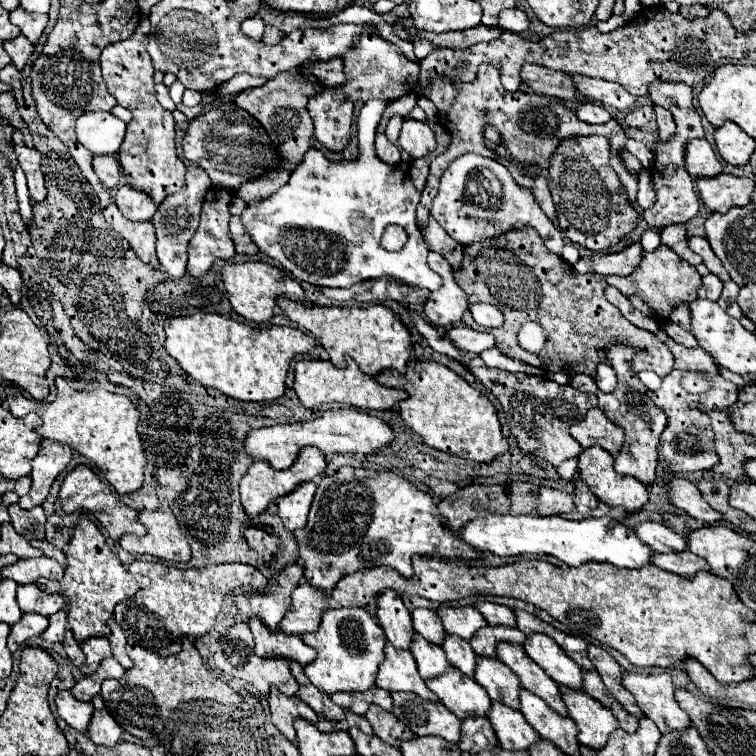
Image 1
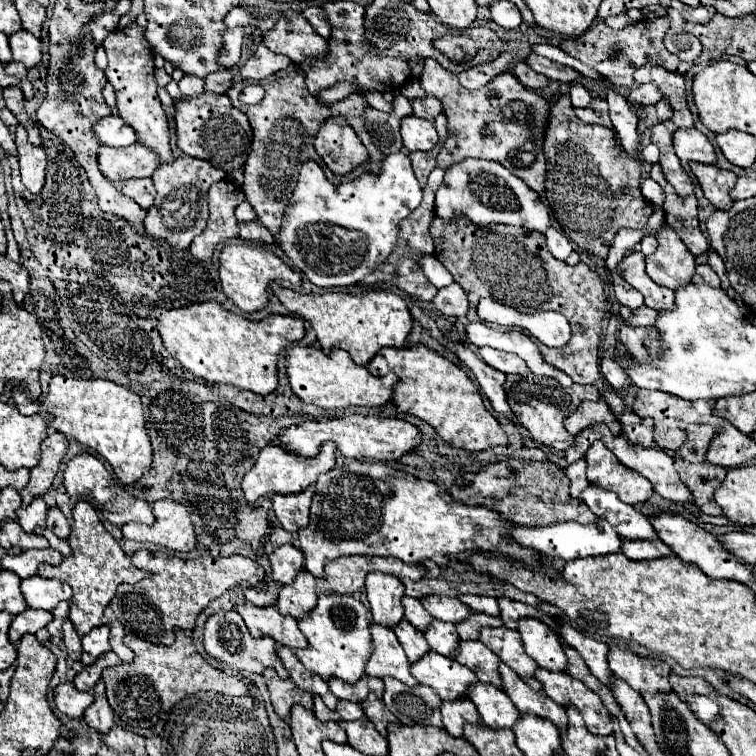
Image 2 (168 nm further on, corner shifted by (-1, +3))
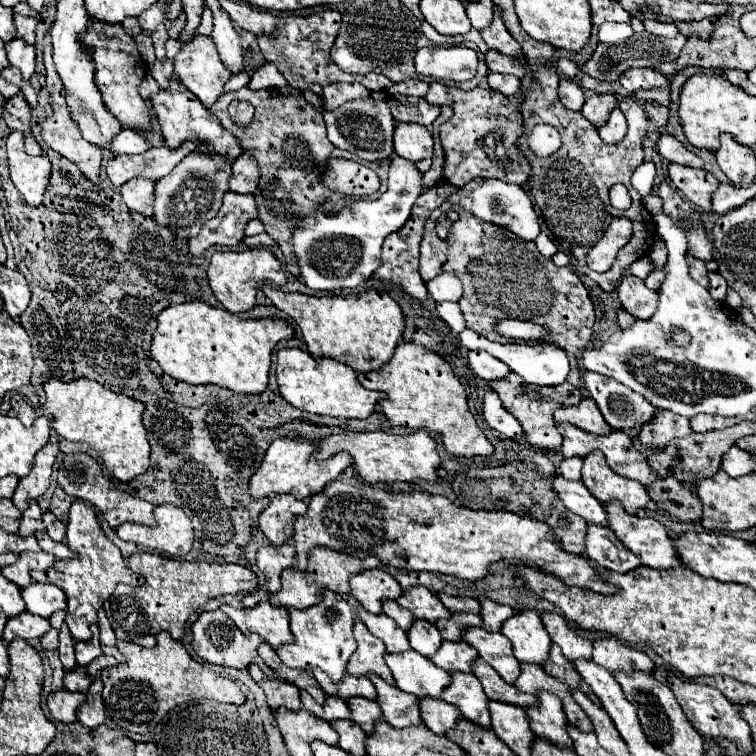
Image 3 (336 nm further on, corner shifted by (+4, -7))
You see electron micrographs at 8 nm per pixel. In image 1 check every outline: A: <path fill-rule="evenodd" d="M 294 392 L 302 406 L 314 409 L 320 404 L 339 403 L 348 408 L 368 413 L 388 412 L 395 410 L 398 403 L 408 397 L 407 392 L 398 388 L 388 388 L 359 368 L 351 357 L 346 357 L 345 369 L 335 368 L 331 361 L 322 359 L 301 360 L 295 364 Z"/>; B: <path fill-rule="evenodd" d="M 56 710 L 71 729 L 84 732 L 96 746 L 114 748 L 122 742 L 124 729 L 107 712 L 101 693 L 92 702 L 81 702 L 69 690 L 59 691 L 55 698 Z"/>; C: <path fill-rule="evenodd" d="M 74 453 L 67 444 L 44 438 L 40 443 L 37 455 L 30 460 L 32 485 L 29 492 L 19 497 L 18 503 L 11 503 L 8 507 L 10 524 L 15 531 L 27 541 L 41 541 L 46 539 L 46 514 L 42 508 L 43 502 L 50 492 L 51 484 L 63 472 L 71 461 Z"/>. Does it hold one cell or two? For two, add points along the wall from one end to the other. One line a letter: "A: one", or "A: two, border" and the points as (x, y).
A: one
B: two, border (92, 702), (93, 711), (86, 732)
C: two, border (17, 503), (24, 509), (41, 505)

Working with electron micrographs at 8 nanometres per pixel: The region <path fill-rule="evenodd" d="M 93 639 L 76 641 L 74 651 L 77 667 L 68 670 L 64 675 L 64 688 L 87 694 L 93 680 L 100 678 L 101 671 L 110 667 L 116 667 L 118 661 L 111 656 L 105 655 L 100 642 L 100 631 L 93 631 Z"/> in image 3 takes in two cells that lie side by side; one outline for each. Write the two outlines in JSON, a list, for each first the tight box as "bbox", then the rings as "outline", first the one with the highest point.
[{"bbox":[74,629,104,667],"outline":[[[95,629],[93,635],[95,635],[93,639],[75,642],[74,651],[78,667],[89,666],[89,663],[104,654],[100,642],[100,631]]]},{"bbox":[64,654,118,694],"outline":[[[105,654],[100,655],[100,657],[89,663],[89,666],[77,666],[73,670],[68,670],[64,675],[64,688],[72,692],[87,694],[93,680],[100,678],[101,671],[116,667],[117,664],[118,661],[114,657]]]}]

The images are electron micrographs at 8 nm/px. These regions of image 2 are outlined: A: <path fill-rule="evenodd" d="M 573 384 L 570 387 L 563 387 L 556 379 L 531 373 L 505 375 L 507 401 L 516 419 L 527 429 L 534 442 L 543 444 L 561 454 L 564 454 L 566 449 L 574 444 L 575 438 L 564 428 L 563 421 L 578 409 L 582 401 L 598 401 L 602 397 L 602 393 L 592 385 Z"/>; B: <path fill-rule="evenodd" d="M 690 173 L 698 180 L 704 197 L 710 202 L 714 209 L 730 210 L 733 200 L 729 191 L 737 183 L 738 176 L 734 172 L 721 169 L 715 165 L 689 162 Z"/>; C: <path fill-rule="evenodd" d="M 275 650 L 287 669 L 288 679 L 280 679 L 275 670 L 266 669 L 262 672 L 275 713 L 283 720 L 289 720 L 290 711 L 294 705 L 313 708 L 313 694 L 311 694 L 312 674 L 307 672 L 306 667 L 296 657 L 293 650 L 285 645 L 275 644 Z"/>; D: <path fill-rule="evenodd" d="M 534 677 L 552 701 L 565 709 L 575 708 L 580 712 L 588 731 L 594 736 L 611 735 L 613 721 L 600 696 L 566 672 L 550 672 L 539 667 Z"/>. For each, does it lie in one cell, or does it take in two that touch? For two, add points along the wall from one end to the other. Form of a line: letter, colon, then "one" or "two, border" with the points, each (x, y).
A: one
B: one
C: two, border (288, 678), (299, 687), (310, 692)
D: one

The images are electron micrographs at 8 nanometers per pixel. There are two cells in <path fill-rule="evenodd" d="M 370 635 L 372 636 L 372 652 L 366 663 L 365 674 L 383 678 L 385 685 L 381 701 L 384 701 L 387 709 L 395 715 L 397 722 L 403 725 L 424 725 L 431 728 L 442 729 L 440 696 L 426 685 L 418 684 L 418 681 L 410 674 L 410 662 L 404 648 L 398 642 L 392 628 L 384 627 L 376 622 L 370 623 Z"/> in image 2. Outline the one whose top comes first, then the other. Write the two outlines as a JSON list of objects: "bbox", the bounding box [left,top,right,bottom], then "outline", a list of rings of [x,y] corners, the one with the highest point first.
[{"bbox":[365,623,418,687],"outline":[[[370,623],[372,652],[366,663],[365,674],[383,678],[393,677],[403,685],[414,687],[418,681],[410,674],[410,662],[392,628]]]},{"bbox":[381,677,442,729],"outline":[[[383,677],[385,685],[381,701],[403,725],[424,725],[442,729],[440,696],[426,685],[408,687],[393,677]]]}]

